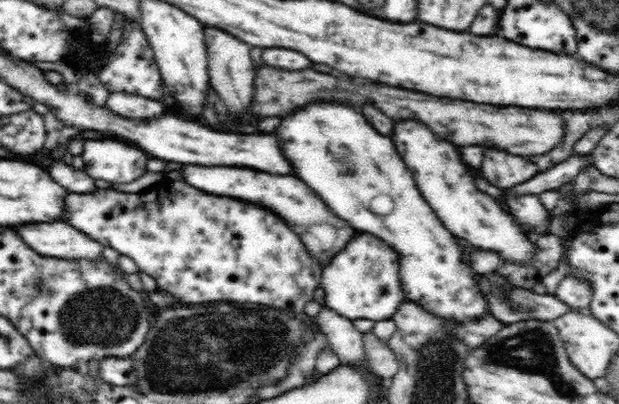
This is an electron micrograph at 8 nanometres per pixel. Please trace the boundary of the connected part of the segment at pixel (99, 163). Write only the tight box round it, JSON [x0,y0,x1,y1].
[83,141,147,183]

